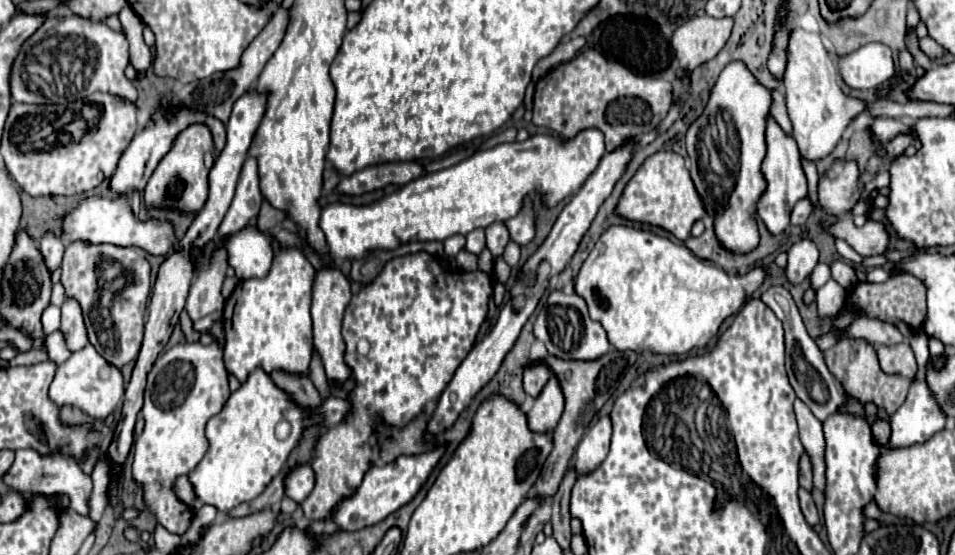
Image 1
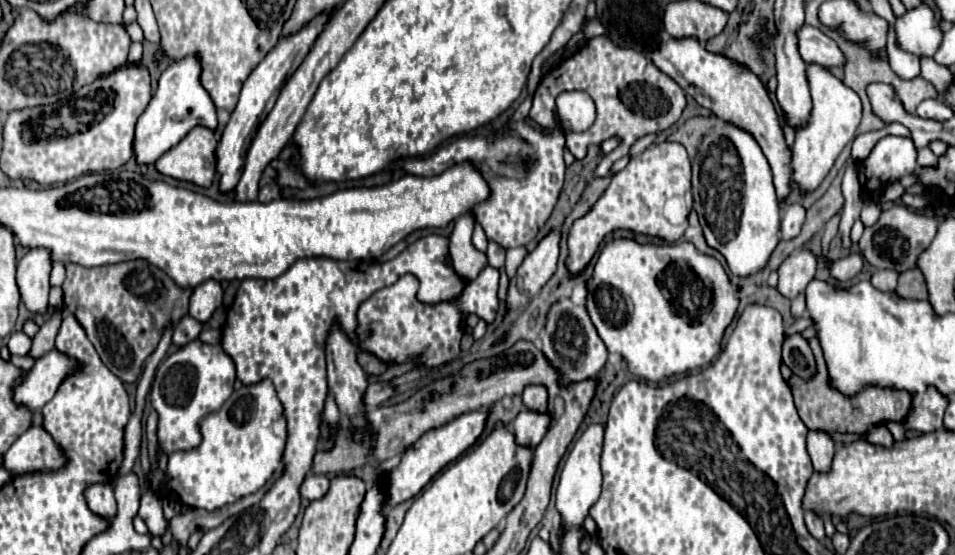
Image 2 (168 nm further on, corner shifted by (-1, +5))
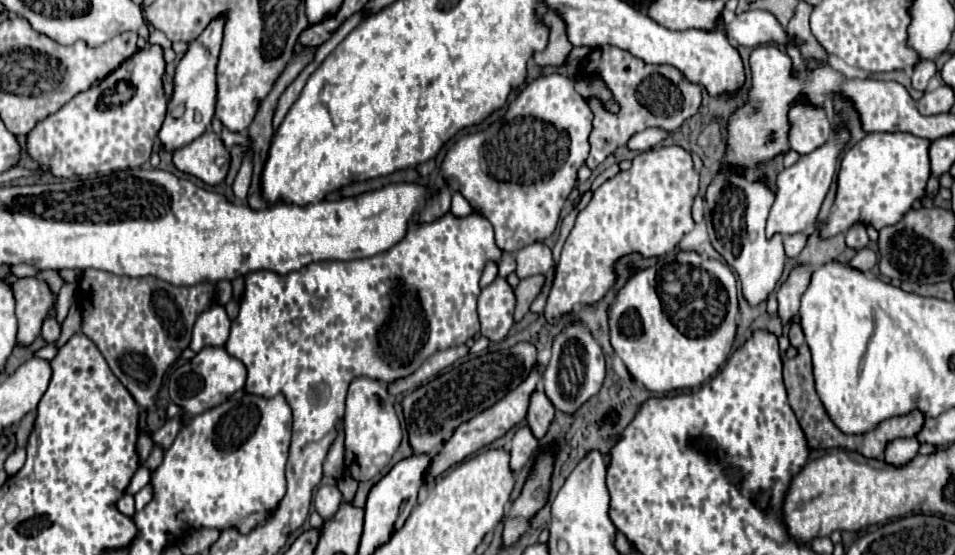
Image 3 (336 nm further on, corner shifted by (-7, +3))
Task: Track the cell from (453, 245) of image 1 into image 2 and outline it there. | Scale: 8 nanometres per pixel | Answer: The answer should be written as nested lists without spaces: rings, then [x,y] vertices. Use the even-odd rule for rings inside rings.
[[[464,214],[455,221],[450,234],[450,256],[454,262],[454,270],[466,280],[474,280],[482,264],[482,252],[478,252],[470,240],[472,228],[474,228],[474,216]]]

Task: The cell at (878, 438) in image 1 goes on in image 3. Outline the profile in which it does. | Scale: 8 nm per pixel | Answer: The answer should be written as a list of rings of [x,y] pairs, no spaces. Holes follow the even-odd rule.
[[[898,438],[898,440],[892,440],[886,446],[884,462],[894,464],[894,466],[908,464],[918,454],[918,448],[920,448],[920,442],[916,438]]]

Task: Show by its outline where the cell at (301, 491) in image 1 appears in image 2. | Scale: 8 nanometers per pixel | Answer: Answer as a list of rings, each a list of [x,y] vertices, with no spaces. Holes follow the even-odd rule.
[[[310,472],[310,474],[306,474],[306,478],[300,486],[300,496],[306,500],[318,500],[326,494],[326,490],[328,490],[328,478]]]

